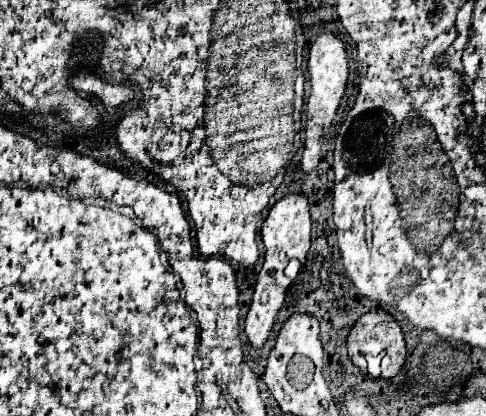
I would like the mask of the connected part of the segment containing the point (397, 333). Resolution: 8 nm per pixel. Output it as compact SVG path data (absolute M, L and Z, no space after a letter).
M383 310L369 312L355 322L347 338L347 348L349 352L359 354L379 354L381 350L385 350L381 378L397 376L407 358L403 330L397 320Z

